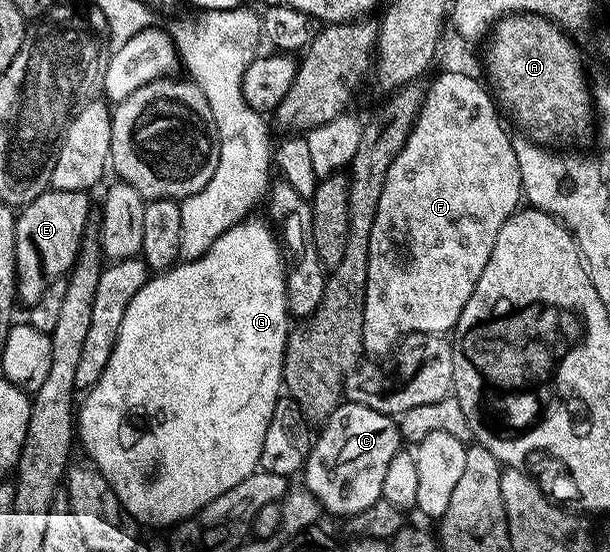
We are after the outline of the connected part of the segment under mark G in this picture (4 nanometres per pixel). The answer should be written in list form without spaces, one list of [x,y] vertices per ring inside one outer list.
[[[252,215],[230,227],[230,231],[223,233],[198,259],[177,263],[159,275],[149,276],[138,295],[130,299],[130,307],[126,307],[126,315],[122,315],[122,327],[114,343],[110,363],[106,363],[102,379],[98,379],[98,383],[94,383],[94,387],[83,394],[84,402],[83,397],[79,402],[78,445],[79,448],[80,445],[84,448],[85,455],[89,457],[85,458],[110,483],[124,510],[141,526],[175,527],[187,517],[195,515],[202,507],[206,507],[206,503],[218,499],[218,495],[230,491],[230,487],[238,487],[242,479],[257,472],[264,450],[266,427],[270,427],[270,415],[274,415],[274,407],[282,396],[284,352],[290,332],[287,286],[284,254],[277,234],[267,220],[259,221],[256,215]]]

